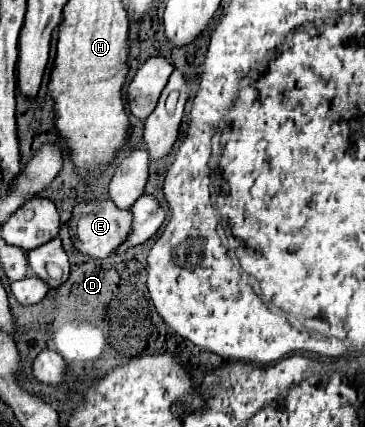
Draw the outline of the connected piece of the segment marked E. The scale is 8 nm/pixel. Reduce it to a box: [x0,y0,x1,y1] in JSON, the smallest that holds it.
[70,200,132,258]

